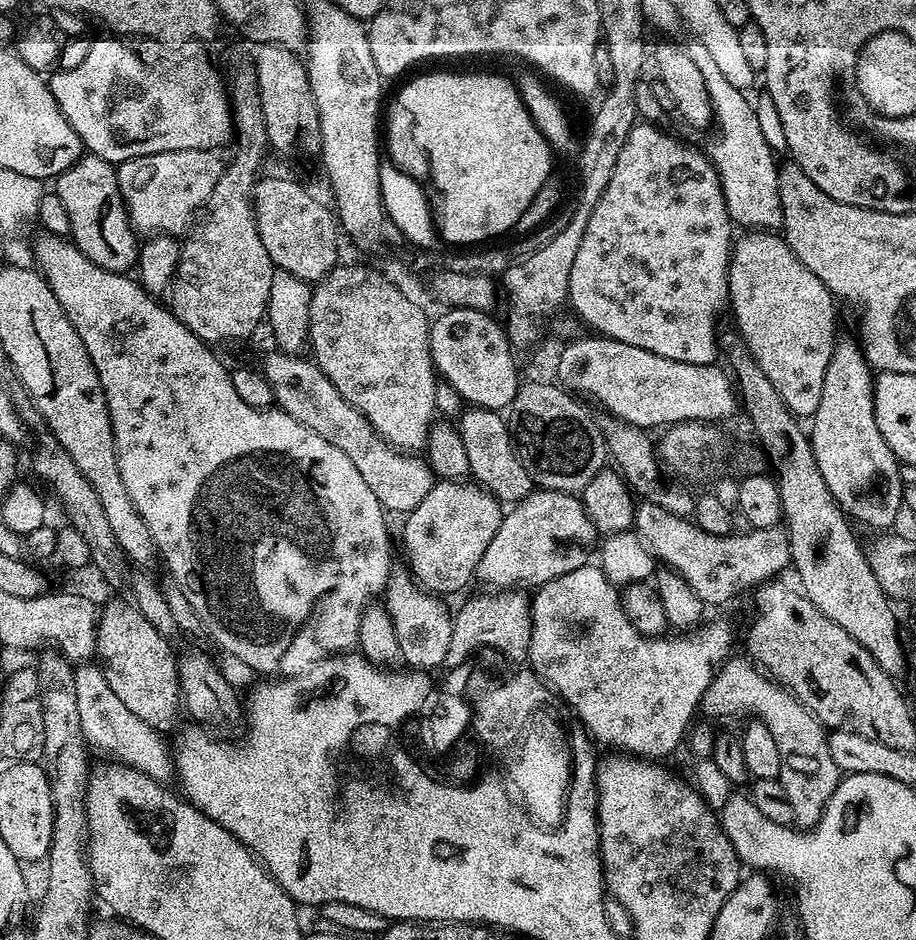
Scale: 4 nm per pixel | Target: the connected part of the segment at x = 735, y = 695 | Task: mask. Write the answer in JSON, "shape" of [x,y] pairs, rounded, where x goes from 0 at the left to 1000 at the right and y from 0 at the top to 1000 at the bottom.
{"shape":[[[796,700],[790,703],[777,722],[777,728],[770,734],[764,745],[764,753],[773,762],[814,762],[813,764],[824,764],[836,772],[853,803],[849,835],[852,834],[857,849],[860,850],[860,860],[865,863],[866,870],[869,871],[868,880],[873,883],[889,881],[897,870],[904,850],[910,845],[910,840],[919,829],[919,820],[907,806],[904,797],[905,780],[895,769],[894,764],[884,755],[880,755],[880,751],[876,751],[876,747],[868,745],[857,732],[853,732],[846,723],[835,718],[826,707],[821,705],[820,701],[811,701]]]}

